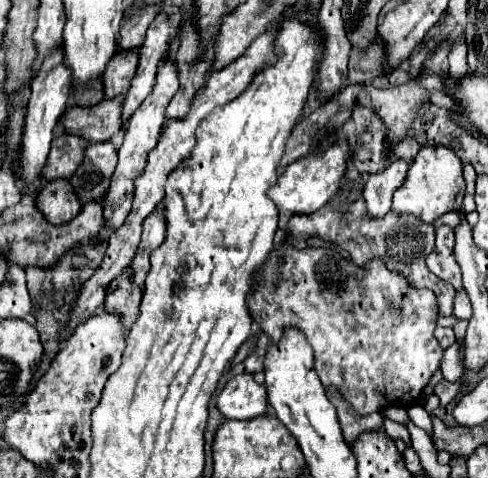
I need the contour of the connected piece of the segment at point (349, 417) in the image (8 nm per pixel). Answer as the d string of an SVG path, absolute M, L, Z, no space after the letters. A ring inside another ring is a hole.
M337 386L327 388L327 398L337 410L339 424L341 424L341 430L343 430L343 438L345 438L347 444L351 444L365 430L383 430L383 416L379 412L359 416L353 410L353 406L349 406L349 402L345 402L345 398L341 398L341 392L337 390Z

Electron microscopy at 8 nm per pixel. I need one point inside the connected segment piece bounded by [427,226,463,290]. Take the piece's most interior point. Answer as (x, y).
(441, 261)

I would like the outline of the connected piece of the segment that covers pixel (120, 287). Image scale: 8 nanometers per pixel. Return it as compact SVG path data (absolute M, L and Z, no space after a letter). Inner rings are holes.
M127 270L121 278L115 278L109 284L107 298L105 298L105 312L117 314L121 318L121 324L125 326L125 336L129 334L133 322L139 314L139 302L141 302L141 288L131 280L131 270Z

